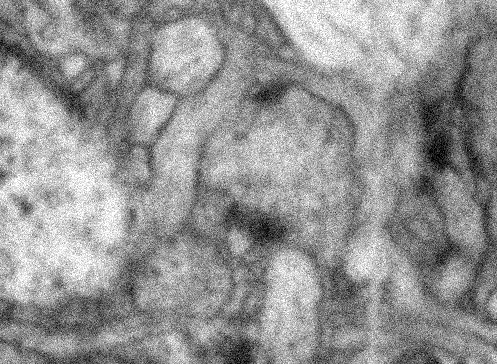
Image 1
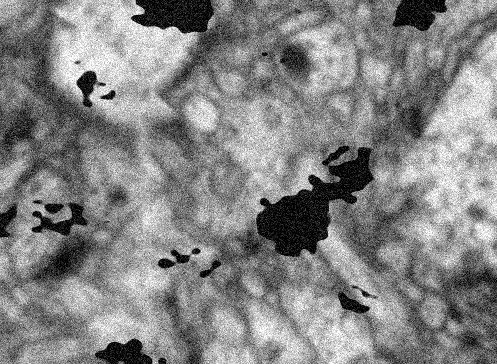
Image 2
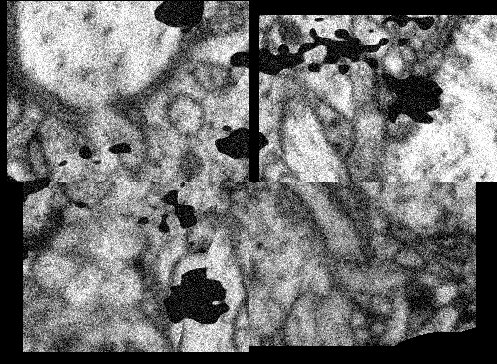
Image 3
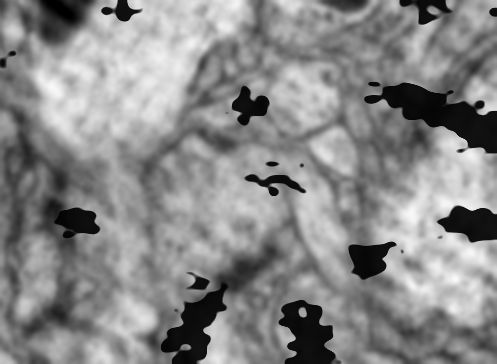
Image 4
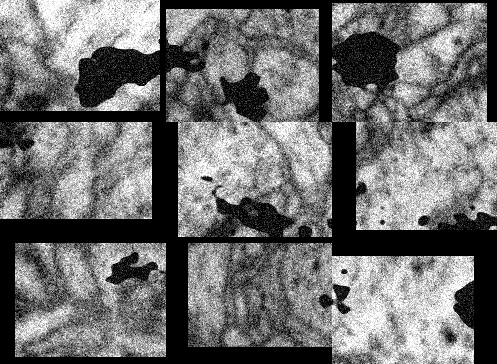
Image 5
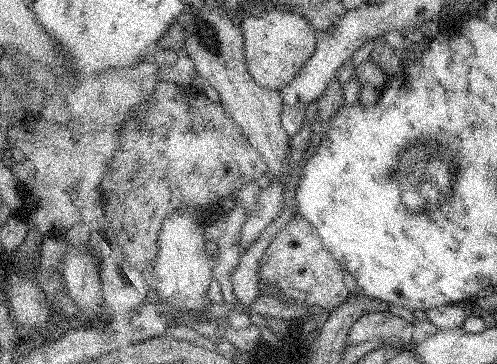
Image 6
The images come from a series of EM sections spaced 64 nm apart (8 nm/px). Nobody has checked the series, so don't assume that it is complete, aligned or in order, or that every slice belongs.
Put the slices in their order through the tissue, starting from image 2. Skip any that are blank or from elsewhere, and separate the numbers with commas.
2, 3, 4, 1, 5, 6

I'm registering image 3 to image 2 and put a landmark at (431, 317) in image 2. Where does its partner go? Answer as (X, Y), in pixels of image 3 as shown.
(383, 246)

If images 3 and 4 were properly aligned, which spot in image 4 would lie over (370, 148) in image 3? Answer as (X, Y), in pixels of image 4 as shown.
(375, 215)

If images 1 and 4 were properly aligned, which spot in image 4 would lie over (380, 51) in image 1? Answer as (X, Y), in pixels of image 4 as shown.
(101, 108)

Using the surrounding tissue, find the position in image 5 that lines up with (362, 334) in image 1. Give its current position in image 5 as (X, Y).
(126, 339)

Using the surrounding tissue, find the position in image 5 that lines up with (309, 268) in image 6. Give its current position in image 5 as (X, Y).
(315, 282)

